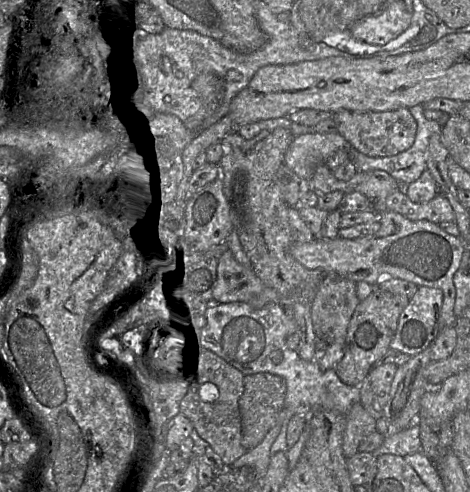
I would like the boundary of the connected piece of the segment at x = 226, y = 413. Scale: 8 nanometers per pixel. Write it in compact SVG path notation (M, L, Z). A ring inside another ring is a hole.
M190 344L189 356L193 358L193 370L188 383L188 390L180 402L180 413L185 415L202 439L213 448L225 465L231 465L247 450L241 445L241 417L239 411L239 398L244 390L244 375L237 368L226 362L205 345Z

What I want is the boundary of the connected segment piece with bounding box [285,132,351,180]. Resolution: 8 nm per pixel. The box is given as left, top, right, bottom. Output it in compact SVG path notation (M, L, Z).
M307 133L296 136L290 144L285 154L285 164L301 178L309 179L312 177L315 168L325 163L327 158L335 151L340 149L348 150L350 143L339 133Z

